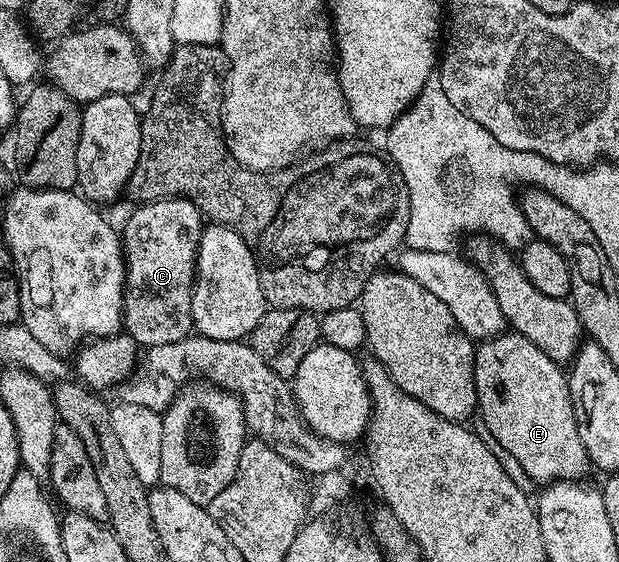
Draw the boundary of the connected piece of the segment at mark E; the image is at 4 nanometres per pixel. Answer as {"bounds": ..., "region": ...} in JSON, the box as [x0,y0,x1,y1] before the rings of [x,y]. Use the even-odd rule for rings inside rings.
{"bounds":[475,330,592,486],"region":[[[507,330],[498,336],[491,337],[490,340],[482,341],[475,349],[475,389],[477,390],[477,402],[479,403],[477,412],[480,417],[483,415],[483,424],[487,427],[486,435],[497,438],[497,442],[501,442],[504,450],[513,454],[513,458],[517,458],[517,462],[525,469],[525,474],[529,474],[529,478],[535,481],[536,485],[546,486],[554,484],[556,480],[582,481],[586,477],[583,475],[586,474],[587,468],[592,467],[592,463],[587,456],[585,442],[581,442],[581,434],[577,432],[577,418],[573,410],[573,402],[569,394],[564,369],[560,365],[554,364],[545,354],[541,354],[541,350],[537,350],[537,346],[533,346],[533,342],[529,342],[529,338],[519,335],[514,330]]]}

